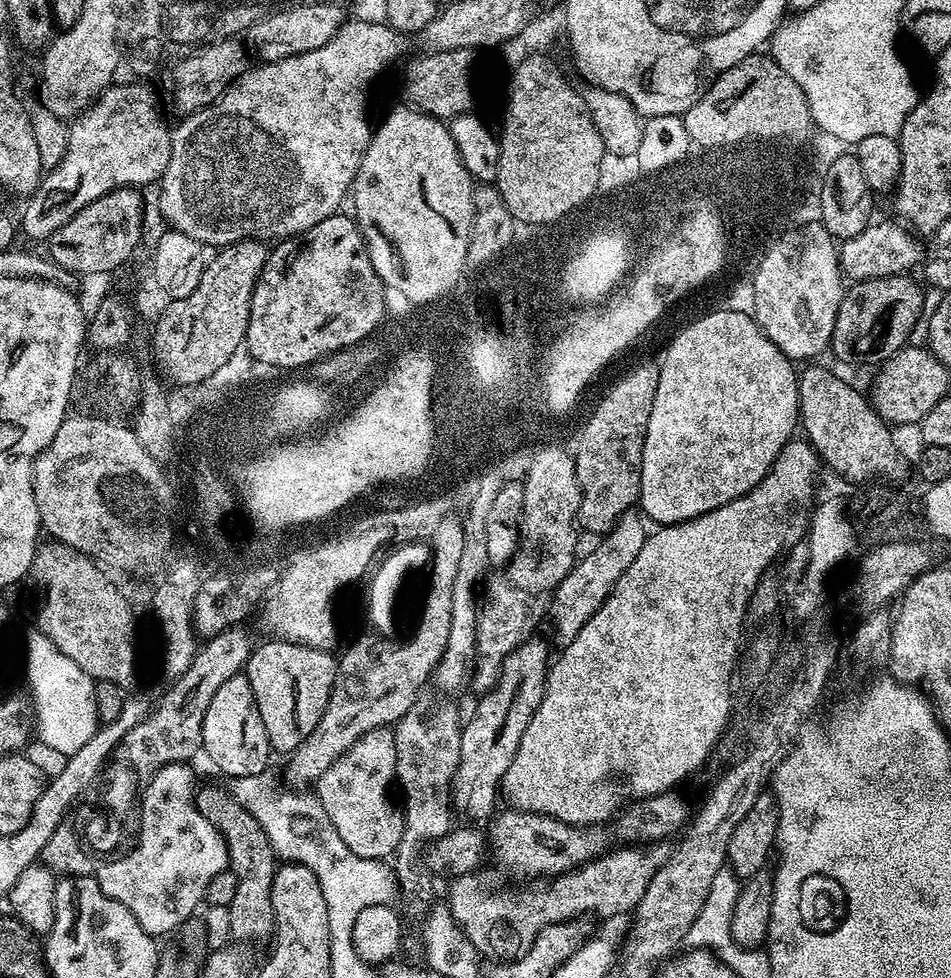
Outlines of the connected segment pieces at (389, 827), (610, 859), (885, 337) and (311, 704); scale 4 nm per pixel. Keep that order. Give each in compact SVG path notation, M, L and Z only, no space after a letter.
M387 726L362 734L315 781L316 797L334 822L334 830L348 849L367 860L391 857L402 838L404 818L397 801L392 801L395 780L395 734Z
M652 842L647 846L624 846L628 848L620 848L617 852L608 850L604 855L587 860L580 867L565 872L563 876L529 879L532 881L528 888L507 888L496 881L494 873L477 870L471 875L457 876L451 881L452 889L448 892L446 907L452 912L460 931L466 938L470 938L481 957L495 958L500 962L519 960L525 952L531 950L537 934L551 924L576 922L584 918L580 916L620 916L623 912L635 913L636 907L642 902L642 894L646 894L646 886L650 886L650 878L654 878L656 871L668 860L668 846L664 842Z
M905 274L855 281L845 291L841 305L838 306L831 354L840 360L857 360L860 364L879 366L905 347L909 343L908 335L915 330L920 315L921 320L925 315L925 289L919 279L911 278L911 275Z
M268 638L265 641L261 648L260 645L253 647L252 655L249 656L246 665L246 675L250 682L250 690L254 694L258 714L262 718L262 726L266 726L269 749L273 753L289 754L295 751L318 726L330 698L337 661L331 651L323 648L311 648L305 644L295 644L289 640L275 638Z

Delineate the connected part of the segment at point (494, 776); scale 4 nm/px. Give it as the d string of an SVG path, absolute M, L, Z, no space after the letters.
M524 692L520 694L518 702L513 702L510 708L507 727L502 730L501 743L497 748L490 752L482 752L482 748L490 748L490 746L482 746L478 744L478 738L466 736L466 748L461 752L461 764L458 766L451 782L450 797L451 805L457 808L468 818L469 821L480 822L476 820L489 819L497 809L498 789L501 779L505 776L505 772L513 761L514 754L517 752L518 743L521 742L522 734L526 732L531 718L534 716L535 710L541 705L544 692Z

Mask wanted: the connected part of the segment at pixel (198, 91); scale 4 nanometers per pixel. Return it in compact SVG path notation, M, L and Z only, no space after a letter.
M238 38L216 41L208 48L181 57L162 76L162 86L177 117L192 115L212 104L247 71L250 61L245 43Z

